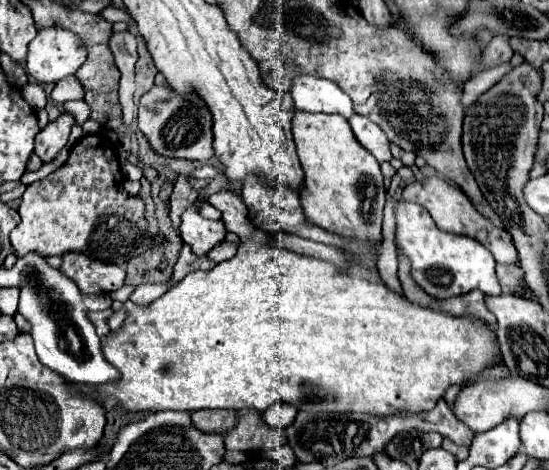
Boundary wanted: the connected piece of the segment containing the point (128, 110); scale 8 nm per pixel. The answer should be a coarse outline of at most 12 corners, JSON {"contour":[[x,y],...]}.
{"contour":[[115,32],[109,48],[121,70],[123,122],[133,120],[137,40]]}

